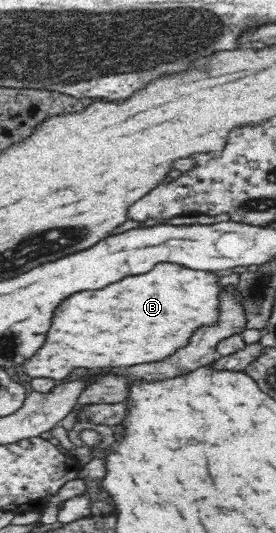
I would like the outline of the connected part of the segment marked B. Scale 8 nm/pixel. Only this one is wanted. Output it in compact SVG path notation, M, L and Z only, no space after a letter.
M158 263L154 265L154 270L146 272L146 274L138 274L138 276L130 276L130 278L122 278L120 282L114 282L102 290L84 290L84 292L78 292L70 298L66 298L66 302L62 302L58 306L58 310L54 312L54 320L52 320L52 328L48 332L48 340L46 344L38 350L38 354L34 354L30 358L30 362L24 362L22 364L23 371L30 378L51 378L54 380L64 380L72 374L74 368L108 368L108 366L134 366L134 364L144 364L144 362L158 362L158 360L164 360L168 358L170 354L176 352L176 348L184 348L190 340L190 336L194 334L194 330L202 328L202 326L210 326L210 324L216 324L218 322L218 314L220 314L220 292L223 288L220 288L218 283L219 277L216 273L207 270L188 270L184 266L178 266L178 264Z

